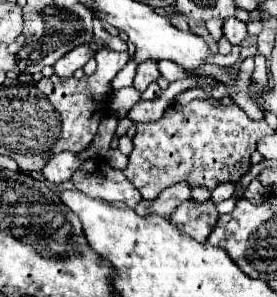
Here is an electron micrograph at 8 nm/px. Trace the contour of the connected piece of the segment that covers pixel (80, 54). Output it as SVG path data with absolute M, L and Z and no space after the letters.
M78 46L74 50L70 50L68 54L64 54L56 64L54 64L54 70L58 76L62 78L68 78L72 76L78 68L82 68L90 58L94 58L94 50L90 46Z

